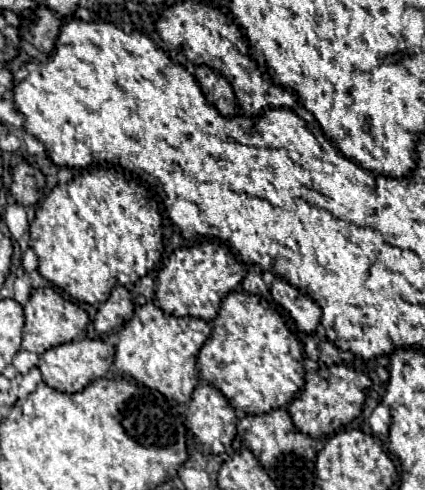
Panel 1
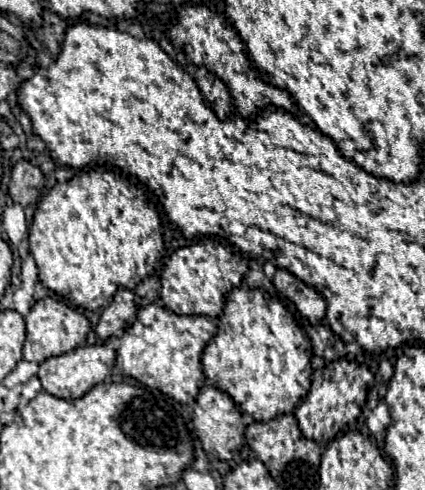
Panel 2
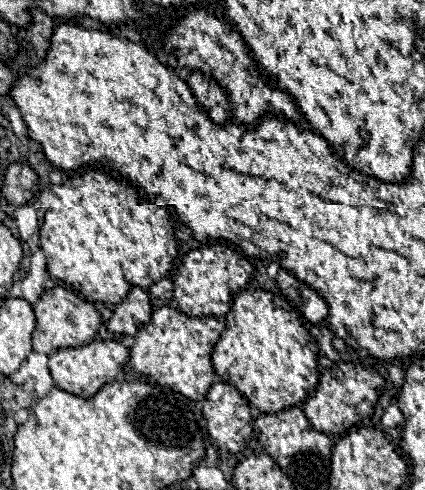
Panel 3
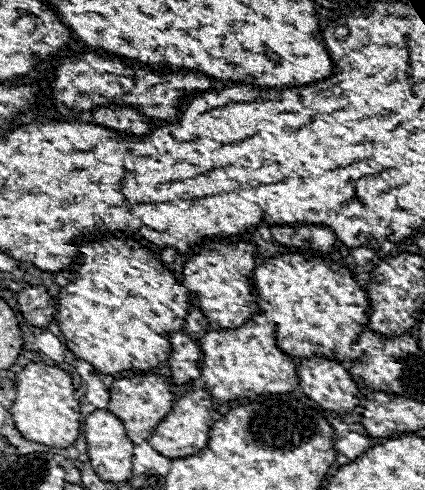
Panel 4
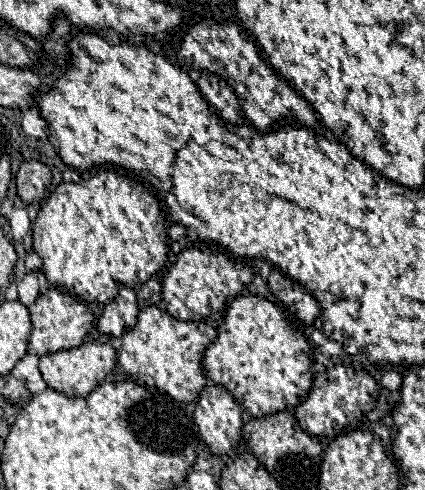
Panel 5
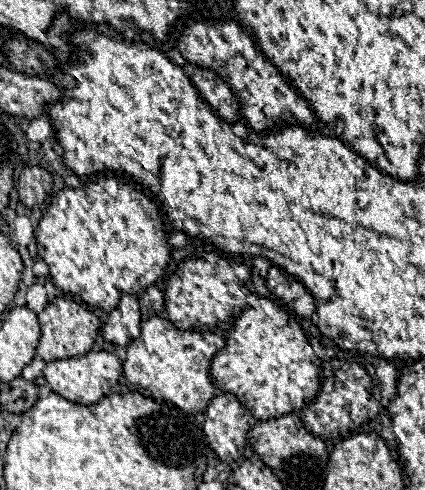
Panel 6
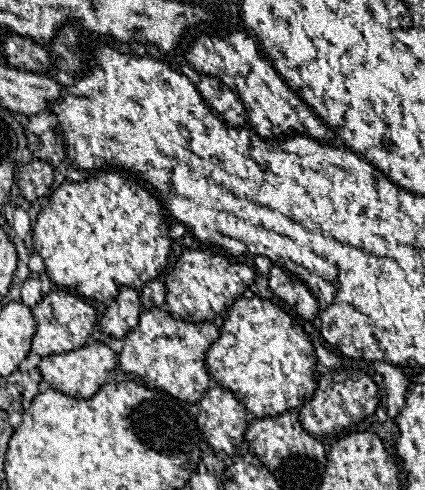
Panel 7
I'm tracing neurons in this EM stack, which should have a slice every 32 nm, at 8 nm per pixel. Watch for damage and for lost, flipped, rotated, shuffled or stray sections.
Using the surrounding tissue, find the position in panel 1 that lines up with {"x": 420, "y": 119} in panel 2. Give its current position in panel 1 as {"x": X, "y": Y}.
{"x": 422, "y": 115}

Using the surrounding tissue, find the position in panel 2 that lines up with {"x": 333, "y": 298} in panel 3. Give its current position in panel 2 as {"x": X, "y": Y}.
{"x": 331, "y": 293}

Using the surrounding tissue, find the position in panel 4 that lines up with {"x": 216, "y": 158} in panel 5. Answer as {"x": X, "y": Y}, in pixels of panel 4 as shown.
{"x": 156, "y": 171}

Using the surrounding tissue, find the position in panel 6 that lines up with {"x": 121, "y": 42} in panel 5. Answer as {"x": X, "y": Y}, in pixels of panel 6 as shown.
{"x": 116, "y": 33}

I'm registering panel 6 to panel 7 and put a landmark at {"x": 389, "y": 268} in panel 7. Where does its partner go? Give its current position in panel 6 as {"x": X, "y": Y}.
{"x": 381, "y": 262}

